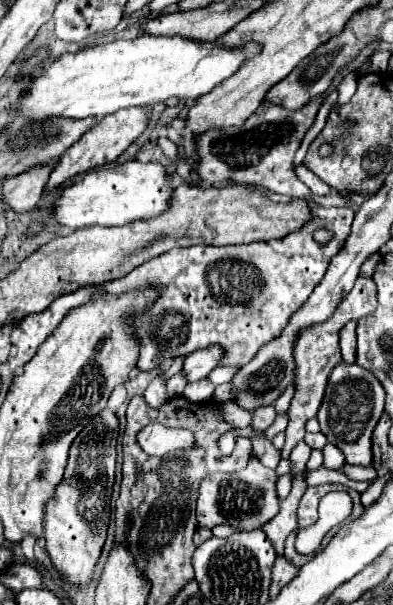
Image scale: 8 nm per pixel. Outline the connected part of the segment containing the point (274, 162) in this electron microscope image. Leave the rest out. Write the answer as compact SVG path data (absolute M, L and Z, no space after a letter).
M328 92L314 96L308 104L304 104L298 110L286 110L282 106L276 106L274 102L264 100L262 106L246 120L244 128L238 134L230 134L234 128L222 128L222 130L208 130L194 138L196 142L196 160L192 160L196 174L210 184L220 186L222 182L234 180L234 182L246 182L246 184L258 184L262 188L274 190L278 194L294 196L294 198L306 198L320 206L348 206L350 200L340 196L338 192L330 196L314 196L306 184L302 184L294 174L294 154L300 148L300 142L306 134L306 130L312 126L316 112Z

